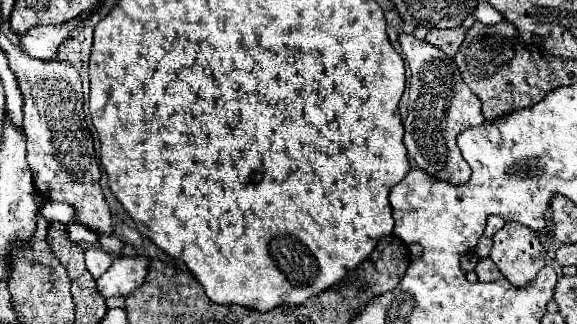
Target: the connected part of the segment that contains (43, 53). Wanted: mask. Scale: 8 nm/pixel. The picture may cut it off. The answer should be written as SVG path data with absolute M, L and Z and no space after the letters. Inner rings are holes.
M75 17L63 25L53 27L33 27L21 37L21 47L25 53L37 59L53 59L63 41L67 41L75 29L83 23L83 17Z

